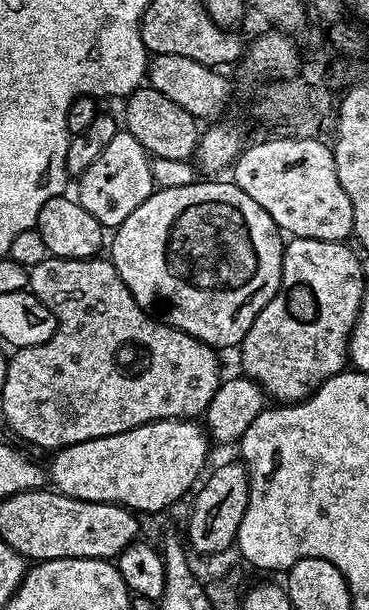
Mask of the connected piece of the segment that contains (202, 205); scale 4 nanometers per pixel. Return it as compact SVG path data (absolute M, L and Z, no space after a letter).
M199 179L194 185L185 187L156 188L155 192L149 195L149 199L145 199L145 203L141 203L141 207L137 207L137 211L133 211L133 215L129 215L129 219L120 223L114 230L115 238L112 241L110 238L109 241L109 249L111 245L109 260L114 265L117 275L121 275L125 287L131 292L135 302L148 311L154 310L154 305L159 309L164 309L167 312L166 324L173 325L182 333L188 333L191 337L196 337L198 341L212 347L238 346L242 342L243 336L249 331L249 327L253 327L253 319L257 319L259 312L279 294L283 284L284 234L275 224L274 219L257 203L253 203L253 199L249 199L249 195L245 195L245 191L241 191L241 187L237 187L230 180L223 180L227 179Z

